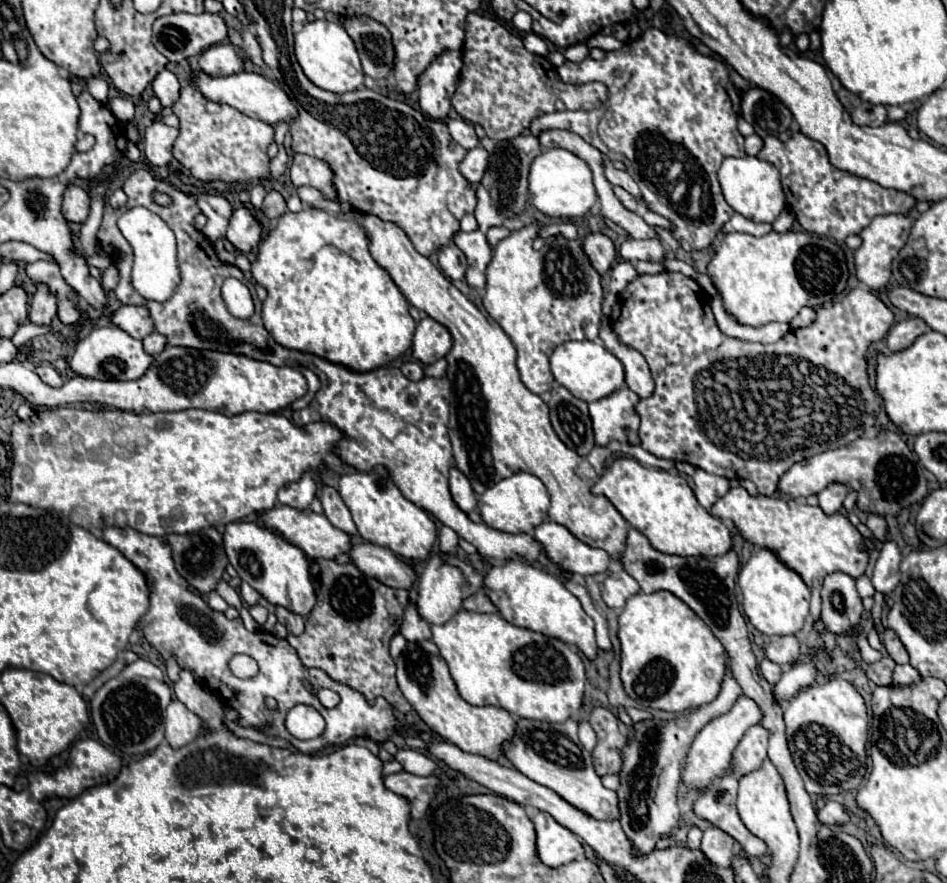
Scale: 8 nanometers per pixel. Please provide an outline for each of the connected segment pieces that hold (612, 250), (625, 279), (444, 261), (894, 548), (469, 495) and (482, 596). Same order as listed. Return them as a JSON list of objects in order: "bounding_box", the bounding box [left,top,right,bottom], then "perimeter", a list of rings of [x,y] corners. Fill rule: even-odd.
[{"bounding_box":[584,233,616,275],"perimeter":[[[590,233],[584,241],[584,251],[590,257],[594,269],[604,275],[608,273],[608,269],[612,267],[614,259],[616,259],[616,247],[614,243],[602,235],[602,233]]]},{"bounding_box":[610,261,638,293],"perimeter":[[[628,261],[614,263],[612,273],[610,273],[610,291],[612,293],[620,293],[636,275],[638,275],[636,269]]]},{"bounding_box":[438,245,466,281],"perimeter":[[[454,245],[442,247],[438,251],[438,265],[448,279],[452,279],[452,281],[462,281],[464,279],[466,257],[458,247],[454,247]]]},{"bounding_box":[872,541,902,593],"perimeter":[[[884,541],[872,575],[872,583],[876,591],[882,591],[882,593],[894,591],[894,587],[900,581],[900,561],[902,561],[902,555],[900,555],[898,543]]]},{"bounding_box":[450,467,476,513],"perimeter":[[[456,467],[450,469],[450,493],[452,493],[456,505],[458,505],[464,513],[470,513],[470,511],[476,509],[476,495],[474,495],[474,491],[472,491],[472,487],[470,487],[470,481],[468,481],[466,475],[464,475],[460,469],[456,469]]]},{"bounding_box":[464,591,498,613],"perimeter":[[[484,591],[468,597],[468,599],[464,601],[464,609],[468,609],[468,611],[478,611],[478,613],[498,613],[496,605],[490,601],[490,597],[488,597]]]}]

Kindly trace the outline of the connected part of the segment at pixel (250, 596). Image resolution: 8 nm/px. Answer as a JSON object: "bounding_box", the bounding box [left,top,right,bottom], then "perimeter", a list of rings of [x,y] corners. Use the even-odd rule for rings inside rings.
{"bounding_box":[240,581,262,605],"perimeter":[[[242,581],[242,583],[240,583],[240,597],[242,597],[244,603],[248,603],[248,605],[256,605],[258,599],[260,599],[262,595],[260,595],[256,589],[252,589],[246,581]]]}

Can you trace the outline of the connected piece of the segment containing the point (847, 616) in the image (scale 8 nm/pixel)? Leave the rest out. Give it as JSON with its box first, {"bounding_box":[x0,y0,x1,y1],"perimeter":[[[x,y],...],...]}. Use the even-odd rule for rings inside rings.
{"bounding_box":[822,573,862,635],"perimeter":[[[830,573],[824,579],[822,621],[834,635],[856,633],[862,621],[862,599],[856,591],[854,579],[846,573]]]}

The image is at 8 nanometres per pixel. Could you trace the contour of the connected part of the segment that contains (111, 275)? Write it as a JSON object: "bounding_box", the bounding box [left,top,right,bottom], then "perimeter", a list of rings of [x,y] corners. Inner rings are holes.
{"bounding_box":[102,265,120,293],"perimeter":[[[110,265],[104,273],[102,273],[102,285],[104,285],[104,291],[110,293],[120,281],[120,275],[118,275],[118,269],[114,265]]]}

